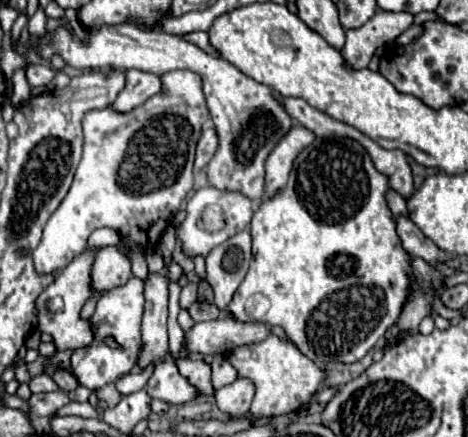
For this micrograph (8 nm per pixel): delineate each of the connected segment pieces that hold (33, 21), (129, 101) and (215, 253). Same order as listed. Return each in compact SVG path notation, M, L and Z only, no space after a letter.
M37 9L37 13L29 19L27 27L29 33L47 33L47 15L43 13L43 9Z
M127 69L123 73L127 73L127 85L113 103L115 111L131 111L145 103L151 95L163 91L161 77L155 77L155 73L143 73L137 69Z
M241 231L235 237L227 239L209 253L205 263L207 263L207 283L215 291L213 303L221 311L225 311L233 293L247 275L251 263L251 233Z

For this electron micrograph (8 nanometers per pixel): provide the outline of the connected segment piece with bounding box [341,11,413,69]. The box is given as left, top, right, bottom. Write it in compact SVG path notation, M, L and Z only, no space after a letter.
M377 11L363 27L347 31L341 55L351 69L365 69L379 47L395 41L409 25L413 15Z

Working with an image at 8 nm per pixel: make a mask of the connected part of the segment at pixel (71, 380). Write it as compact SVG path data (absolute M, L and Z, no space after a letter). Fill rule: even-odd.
M57 371L55 375L53 375L53 379L55 379L55 383L63 389L63 391L73 391L73 389L77 389L79 387L79 383L77 383L77 379L69 373L69 371Z

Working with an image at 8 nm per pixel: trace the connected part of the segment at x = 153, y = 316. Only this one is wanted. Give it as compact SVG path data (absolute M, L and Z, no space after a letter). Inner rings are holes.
M149 273L145 281L145 315L143 315L143 351L139 365L163 361L167 357L167 297L169 281L163 273Z

